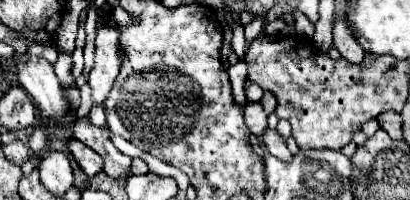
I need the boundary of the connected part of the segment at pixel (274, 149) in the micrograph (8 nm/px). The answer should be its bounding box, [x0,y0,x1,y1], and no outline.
[264,130,292,164]

